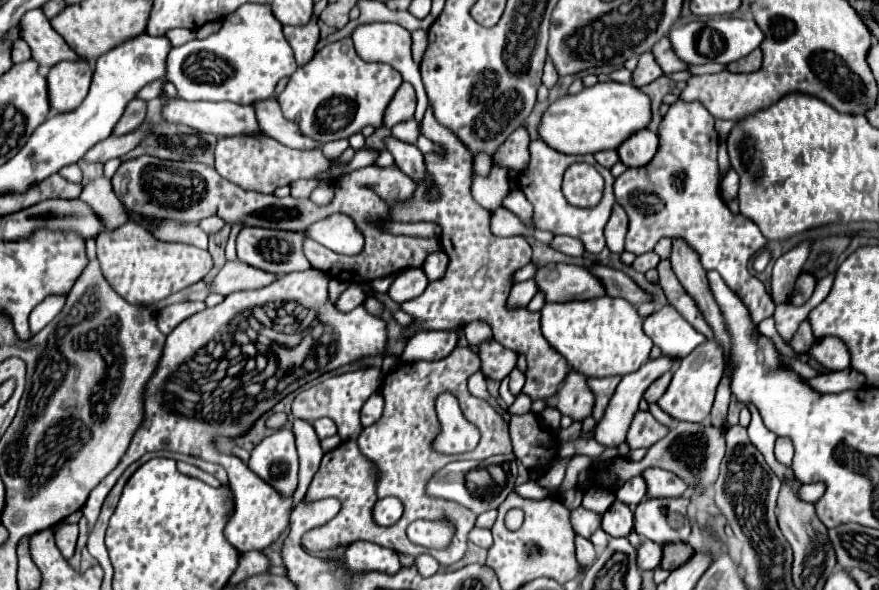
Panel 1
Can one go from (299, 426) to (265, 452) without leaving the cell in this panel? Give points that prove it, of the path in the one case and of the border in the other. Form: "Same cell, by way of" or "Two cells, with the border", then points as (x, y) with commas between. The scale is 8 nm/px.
Two cells, with the border (292, 429), (296, 438), (300, 464), (298, 488), (292, 497)

